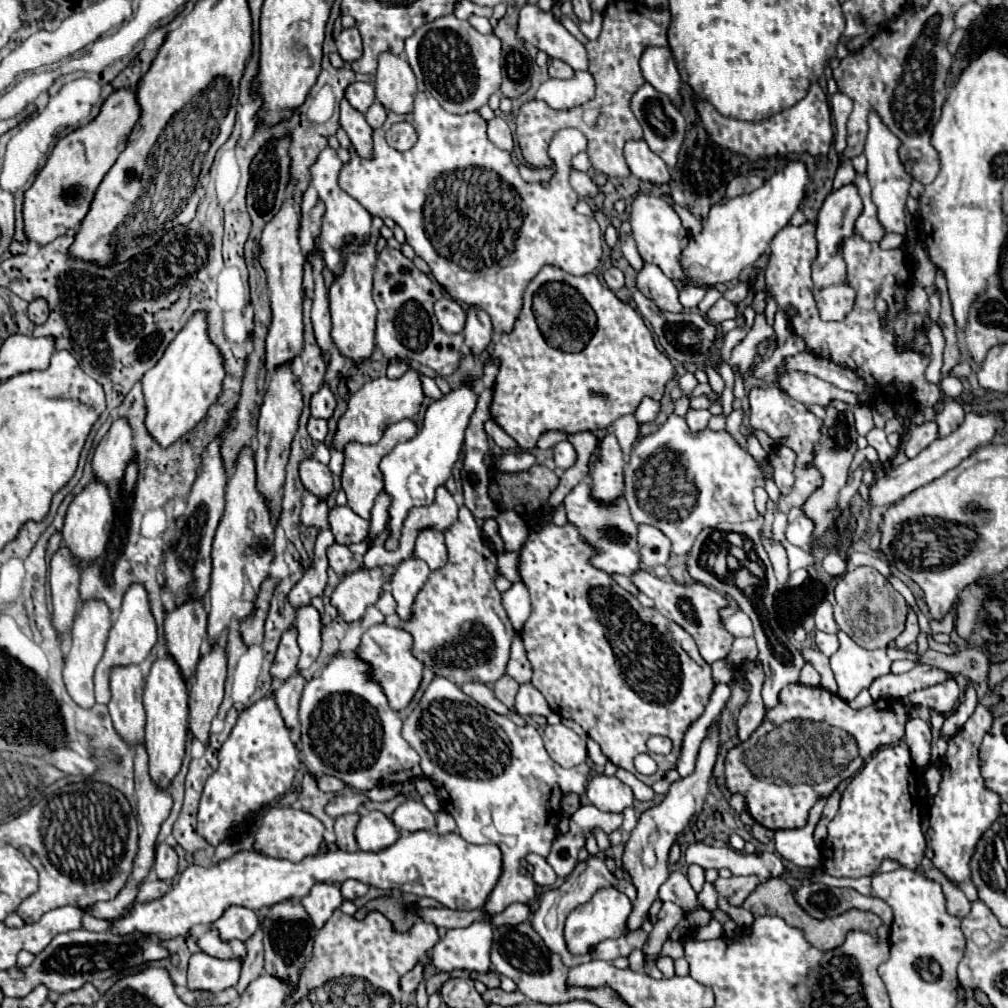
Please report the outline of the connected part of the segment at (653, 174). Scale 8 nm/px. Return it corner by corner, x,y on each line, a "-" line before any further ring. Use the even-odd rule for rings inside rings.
631,140
625,144
625,160
633,176
651,184
669,184
671,174
667,164
651,152
645,140

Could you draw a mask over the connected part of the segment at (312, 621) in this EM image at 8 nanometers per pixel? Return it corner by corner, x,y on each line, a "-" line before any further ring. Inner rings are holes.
313,606
299,608
295,628
297,628
297,634
299,634
297,642
299,642
299,648
301,648
297,670
305,672
305,670
309,670
313,666
313,662
317,660
319,650
321,650
321,620
319,620
319,612

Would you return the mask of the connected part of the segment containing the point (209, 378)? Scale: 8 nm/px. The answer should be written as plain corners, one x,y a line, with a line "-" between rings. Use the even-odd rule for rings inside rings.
195,312
167,346
163,358
141,378
147,408
145,424
151,436
161,440
161,446
167,448
191,428
195,428
195,424
205,418
209,406
217,400
223,378
223,354
209,338
207,316
205,312

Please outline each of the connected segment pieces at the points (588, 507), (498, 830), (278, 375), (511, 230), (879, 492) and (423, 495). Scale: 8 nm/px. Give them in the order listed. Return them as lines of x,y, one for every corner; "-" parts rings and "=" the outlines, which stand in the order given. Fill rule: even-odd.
581,482
567,494
565,510
569,522
575,524
581,536
597,548
597,554
591,560
595,568
605,570
607,574
623,574
623,576
633,576
641,568
639,546
637,546
637,524
631,520
625,498
619,498
615,504
599,504
597,500
591,500
589,482
=
443,676
433,678
417,708
403,722
403,738
421,756
421,768
425,776
431,778
431,782
435,780
439,800
443,802
443,808
455,818
457,832
471,844
497,844
503,852
503,874
491,892
485,910
489,914
497,914
513,902
531,902
535,898
535,882
531,876
523,876
519,872
521,858
525,858
529,852
539,852
545,856
551,850
551,842
557,836
557,816
561,816
561,798
571,792
583,794
585,784
591,776
591,768
587,764
579,764
569,770
561,768
549,758
539,732
531,724
517,726
509,716
499,716
483,708
471,700
457,684
449,682
=
281,364
275,368
275,372
269,380
265,402
261,406
259,432
257,432
259,446
257,446
257,454
255,454
257,484
259,484
259,490
267,498
273,512
279,510
281,490
283,490
283,482
285,482
285,466
289,460
293,436
295,436
297,426
299,426
301,410
303,410
303,394
301,394
301,388
297,384
297,378
293,374
293,368
291,368
291,364
=
419,92
411,114
397,116
389,112
385,126
373,132
373,144
373,160
363,160
355,156
353,148
349,150
351,162
343,166
339,186
373,216
393,218
405,230
407,244
429,264
433,278
447,294
457,302
485,310
497,334
513,330
523,304
523,292
545,264
559,266
573,276
585,276
597,268
601,258
601,230
593,216
575,212
577,192
569,184
569,170
557,170
547,188
525,182
511,154
487,138
487,122
477,112
463,116
449,114
429,92
-
401,120
413,124
419,134
417,144
407,152
397,152
385,142
389,126
=
967,414
965,422
947,438
937,438
929,448
925,448
921,454
917,454
913,460
903,462
897,468
887,470
885,474
881,474
877,478
877,482
869,488
869,496
873,500
873,506
883,506
883,504
893,504
901,498
905,498
907,494
915,492
917,488
933,482
935,478
943,476
947,470
955,468
961,460
965,460
975,448
979,448
981,444
987,444
993,440
993,436
997,434
997,430
1003,426
1003,420
999,414
987,414
987,416
977,416
977,414
=
469,386
453,388
443,400
435,400
423,420
423,428
417,432
415,438
397,444
379,464
383,474
383,490
391,498
389,504
389,520
387,520
387,540
385,550
397,550
399,546
399,534
403,528
403,522
411,508
417,506
429,506
435,500
435,490
447,482
451,476
453,464
459,458
459,452
463,448
463,434
469,424
471,412
475,410
477,394

